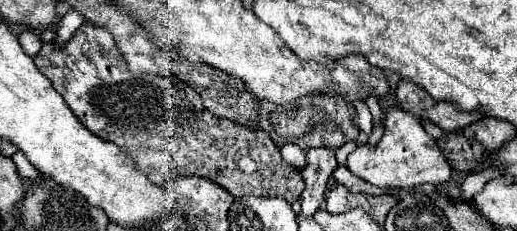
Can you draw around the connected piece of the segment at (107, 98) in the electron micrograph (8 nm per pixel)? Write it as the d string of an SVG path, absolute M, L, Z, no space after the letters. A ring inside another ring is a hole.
M84 21L82 27L74 33L74 37L66 43L64 49L56 49L52 43L42 45L40 53L34 57L36 67L54 83L56 91L64 97L74 115L98 137L116 143L124 151L128 151L138 169L146 173L146 177L158 185L174 181L176 175L202 175L218 185L222 185L230 195L264 195L264 197L284 197L288 203L296 203L304 189L304 179L298 167L286 163L280 155L280 147L270 139L269 135L256 129L242 127L226 117L214 117L206 105L202 105L202 97L186 85L186 81L178 81L172 75L148 75L148 73L132 73L124 61L122 51L116 47L114 39L106 29L96 27L90 21Z

